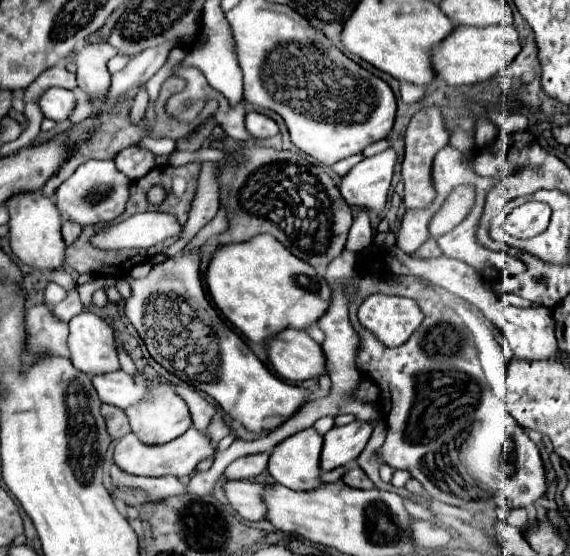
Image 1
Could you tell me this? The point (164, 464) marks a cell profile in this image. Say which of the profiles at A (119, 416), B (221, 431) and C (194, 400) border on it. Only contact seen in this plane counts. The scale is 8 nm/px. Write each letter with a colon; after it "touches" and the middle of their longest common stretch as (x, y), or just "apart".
A: touches (122, 436)
B: touches (208, 437)
C: touches (196, 428)

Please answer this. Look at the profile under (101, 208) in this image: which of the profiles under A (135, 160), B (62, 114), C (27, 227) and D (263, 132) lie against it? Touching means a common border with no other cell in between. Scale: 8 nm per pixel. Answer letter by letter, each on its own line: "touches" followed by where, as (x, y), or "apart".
A: touches (121, 171)
B: apart
C: touches (58, 209)
D: apart

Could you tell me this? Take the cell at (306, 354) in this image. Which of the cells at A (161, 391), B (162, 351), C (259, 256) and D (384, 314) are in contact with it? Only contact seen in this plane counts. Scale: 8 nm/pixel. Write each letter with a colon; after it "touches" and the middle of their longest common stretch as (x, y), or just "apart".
A: apart
B: touches (280, 376)
C: touches (283, 329)
D: apart

